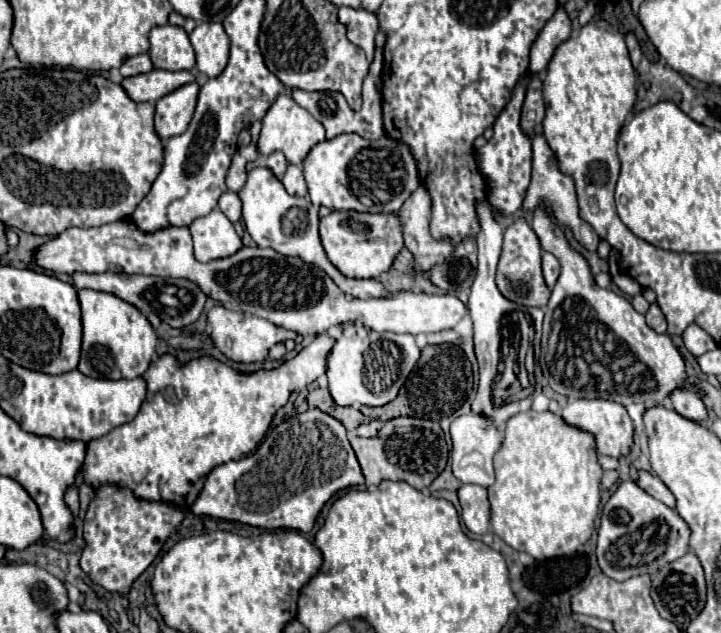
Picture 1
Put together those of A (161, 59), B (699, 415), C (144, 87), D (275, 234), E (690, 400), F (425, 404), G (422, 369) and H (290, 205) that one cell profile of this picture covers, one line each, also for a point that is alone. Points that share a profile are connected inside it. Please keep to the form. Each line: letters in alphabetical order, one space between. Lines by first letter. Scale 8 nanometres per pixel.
A
B E
C
D H
F G

